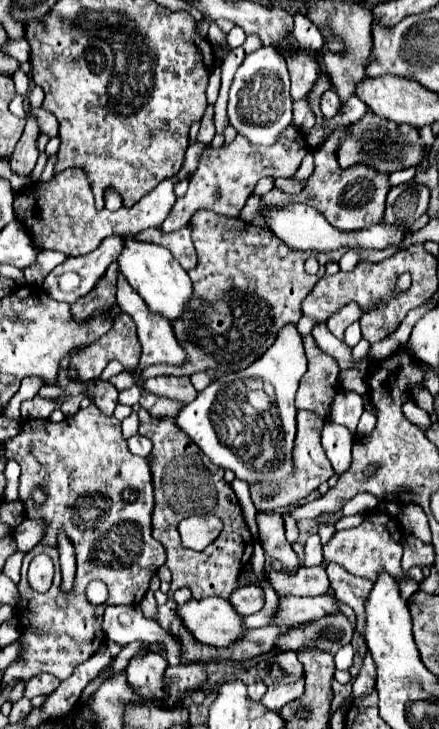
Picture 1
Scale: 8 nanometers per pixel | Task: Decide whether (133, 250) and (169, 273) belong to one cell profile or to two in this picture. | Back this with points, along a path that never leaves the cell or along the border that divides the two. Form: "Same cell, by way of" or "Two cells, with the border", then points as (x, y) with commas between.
Same cell, by way of (151, 258)

